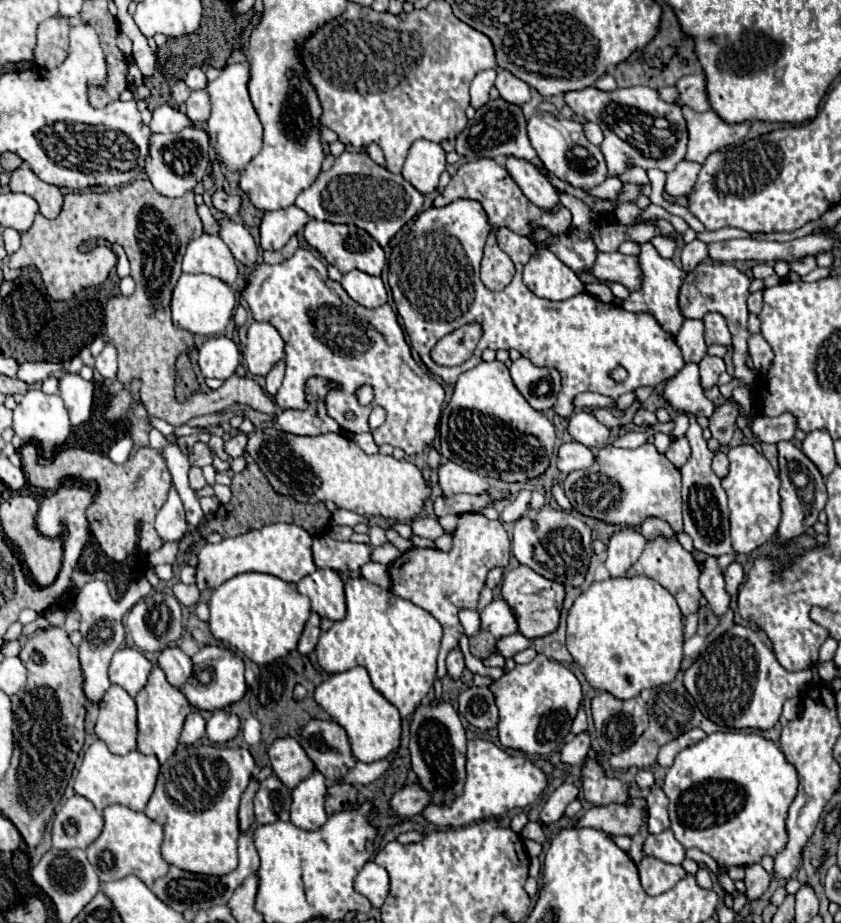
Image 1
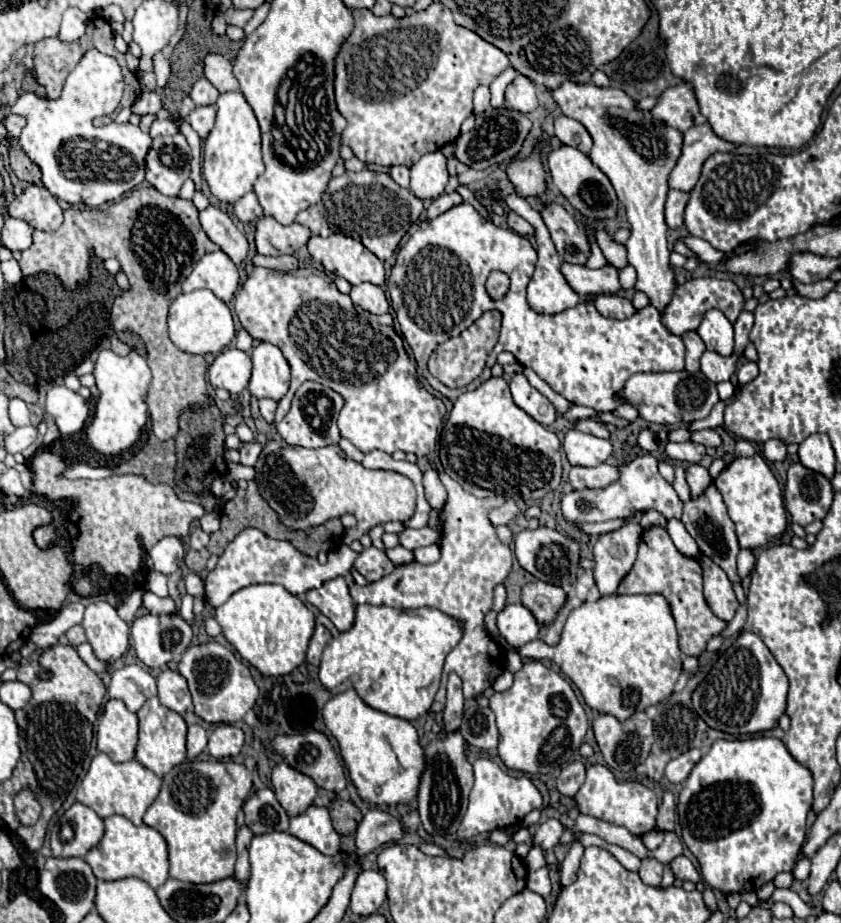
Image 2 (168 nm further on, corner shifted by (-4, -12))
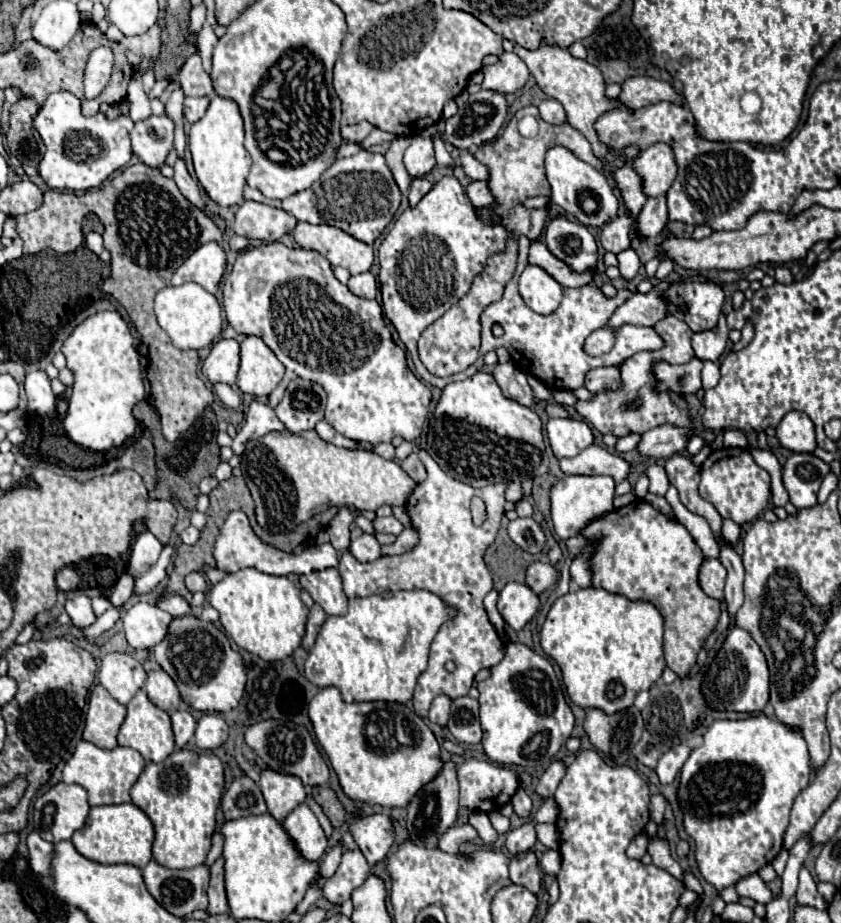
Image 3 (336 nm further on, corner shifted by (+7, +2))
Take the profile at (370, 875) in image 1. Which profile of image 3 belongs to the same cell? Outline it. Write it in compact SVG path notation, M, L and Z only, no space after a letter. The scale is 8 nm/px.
M345 850L341 856L341 864L335 870L333 876L325 880L323 896L331 904L343 904L351 898L351 892L361 886L367 876L371 874L371 868L365 860L365 856L359 850Z

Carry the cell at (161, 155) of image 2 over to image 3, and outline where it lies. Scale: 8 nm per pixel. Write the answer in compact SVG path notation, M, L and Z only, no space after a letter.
M149 116L137 122L131 130L131 144L139 160L151 168L161 166L173 148L173 128L173 120L167 116Z

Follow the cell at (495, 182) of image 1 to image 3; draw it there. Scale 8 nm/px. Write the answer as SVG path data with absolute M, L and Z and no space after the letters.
M413 178L411 180L411 190L409 190L409 204L415 206L429 190L431 190L431 182L427 178Z

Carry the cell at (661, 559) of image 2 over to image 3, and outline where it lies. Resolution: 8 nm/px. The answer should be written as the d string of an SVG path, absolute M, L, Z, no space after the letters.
M637 498L629 506L615 508L595 518L565 544L573 556L579 556L585 546L591 546L589 568L593 588L621 594L633 602L651 602L663 614L663 650L667 666L679 678L685 678L695 666L697 654L721 614L719 602L709 598L699 586L697 574L705 556L687 528L675 518L655 510L649 502Z

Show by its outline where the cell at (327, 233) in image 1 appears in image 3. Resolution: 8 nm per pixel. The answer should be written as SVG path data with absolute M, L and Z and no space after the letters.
M299 222L293 230L293 238L301 248L321 252L333 266L347 268L351 274L367 272L373 264L371 246L327 224L313 226Z

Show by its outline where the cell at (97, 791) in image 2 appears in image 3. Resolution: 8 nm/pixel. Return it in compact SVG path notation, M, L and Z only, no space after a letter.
M81 740L73 752L73 756L63 766L63 782L67 784L79 784L89 794L91 806L103 806L103 804L123 804L131 802L129 790L139 778L139 774L145 768L145 760L137 750L117 746L113 750L103 750L91 742Z

